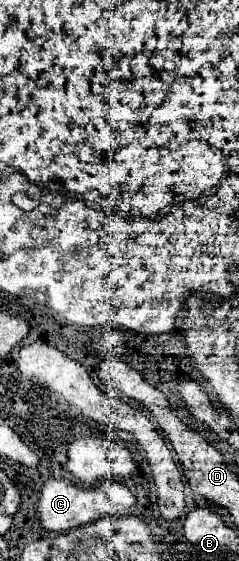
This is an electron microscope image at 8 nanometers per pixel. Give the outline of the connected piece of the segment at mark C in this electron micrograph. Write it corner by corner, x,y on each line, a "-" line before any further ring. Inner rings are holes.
48,480
48,482
44,482
44,486
38,494
36,514
38,514
38,520
42,522
42,528
46,528
50,532
66,532
70,528
76,528
76,526
82,526
88,522
96,522
104,516
120,516
134,504
136,504
134,494
116,480
102,482
100,486
96,486
92,490
82,490
74,484
70,484
68,480

